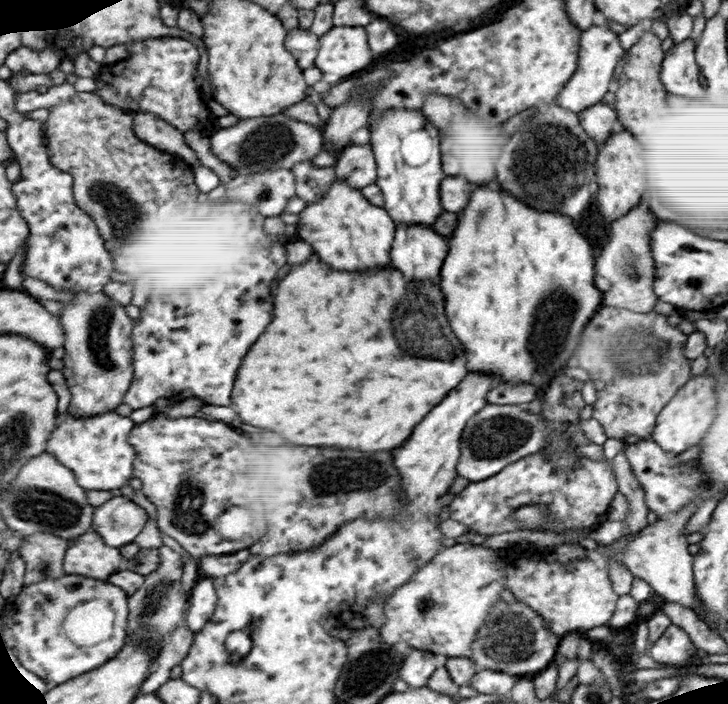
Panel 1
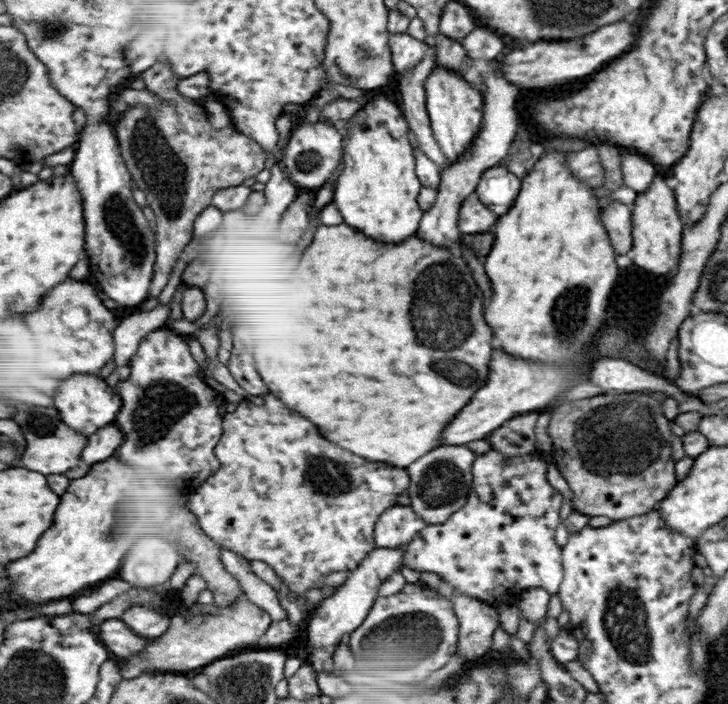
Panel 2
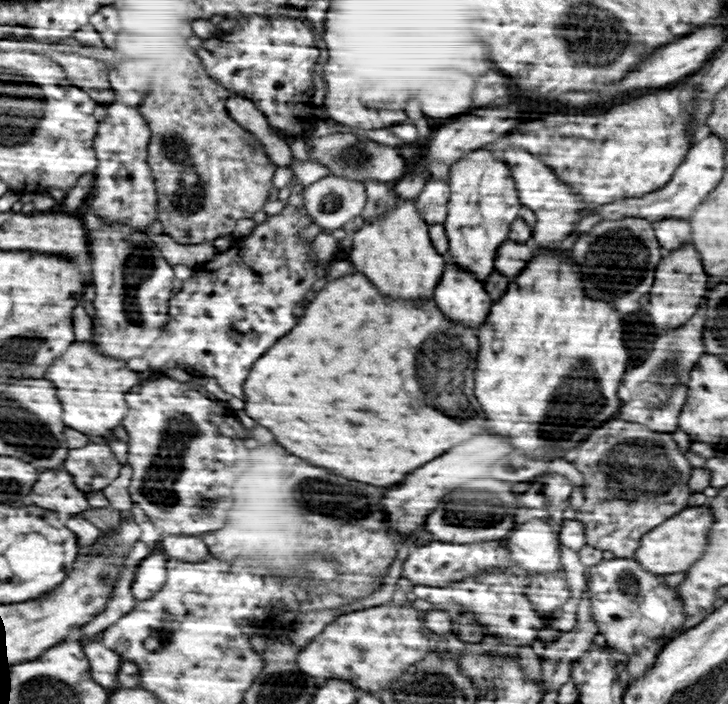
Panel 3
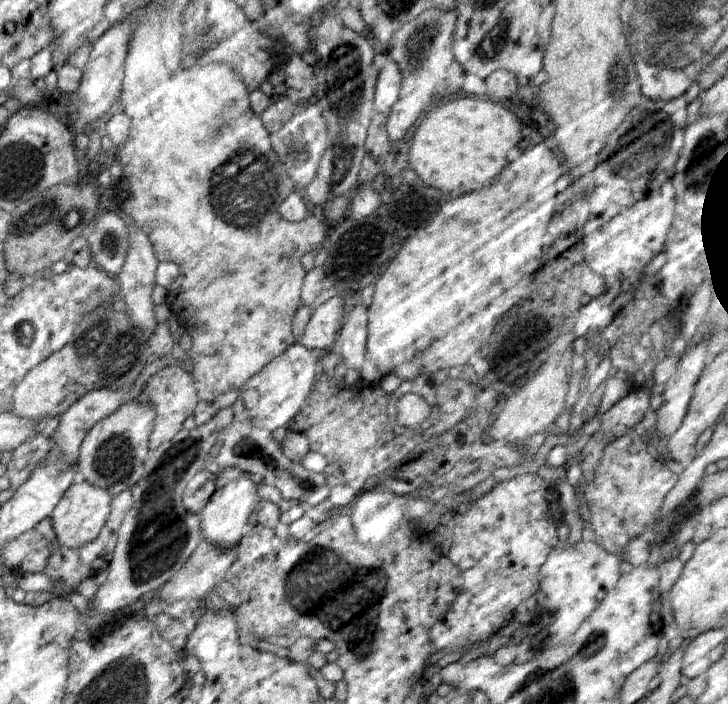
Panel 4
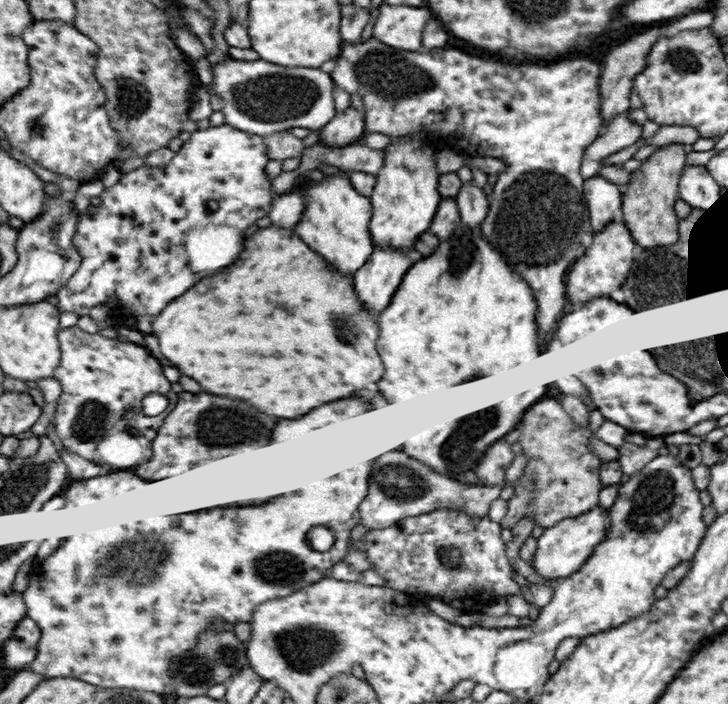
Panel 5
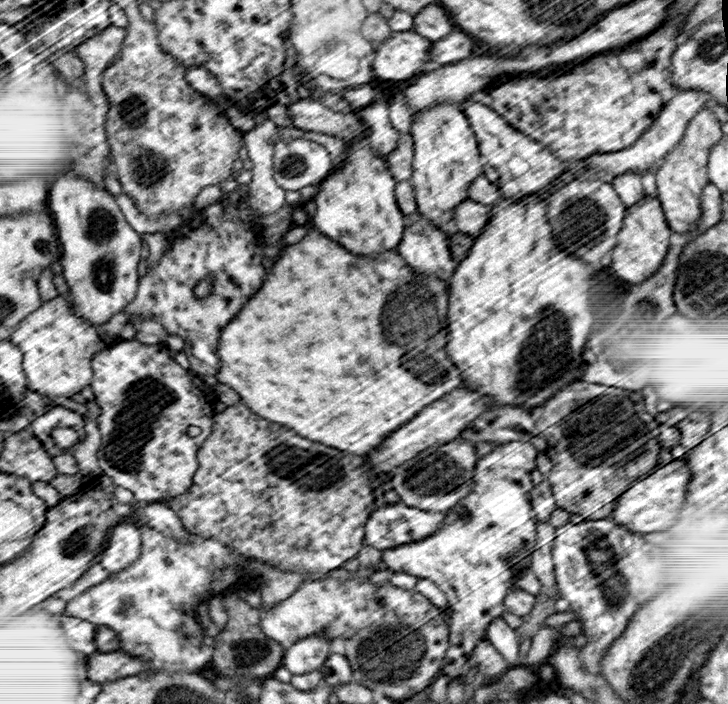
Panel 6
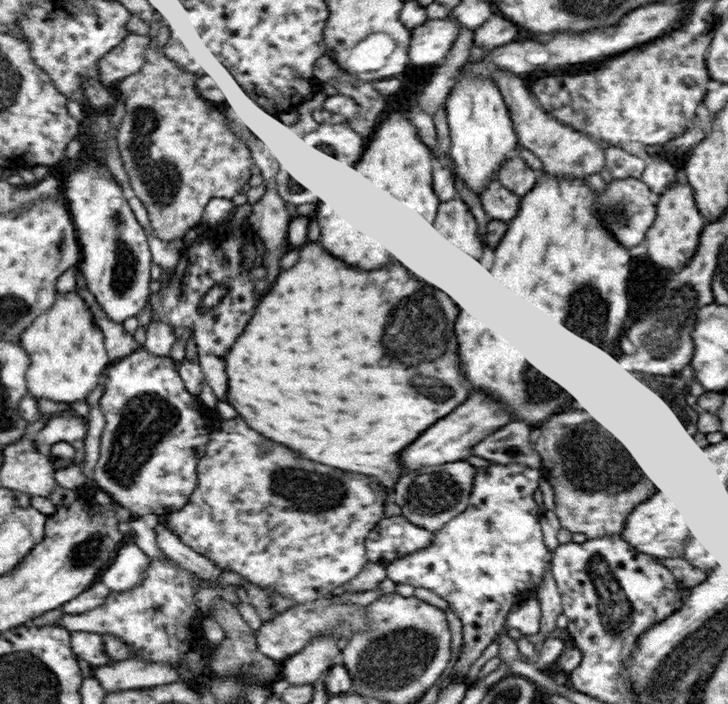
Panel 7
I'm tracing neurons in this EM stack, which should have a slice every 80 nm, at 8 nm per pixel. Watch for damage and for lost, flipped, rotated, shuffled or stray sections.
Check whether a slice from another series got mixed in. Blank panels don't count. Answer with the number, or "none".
4

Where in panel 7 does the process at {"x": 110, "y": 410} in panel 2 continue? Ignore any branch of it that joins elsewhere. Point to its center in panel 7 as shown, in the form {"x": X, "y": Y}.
{"x": 72, "y": 429}

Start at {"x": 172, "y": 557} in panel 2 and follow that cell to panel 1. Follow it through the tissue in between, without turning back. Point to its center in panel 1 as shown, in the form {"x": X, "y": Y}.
{"x": 204, "y": 600}

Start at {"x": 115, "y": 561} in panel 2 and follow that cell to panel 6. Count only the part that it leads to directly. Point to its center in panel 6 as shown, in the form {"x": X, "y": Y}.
{"x": 74, "y": 536}

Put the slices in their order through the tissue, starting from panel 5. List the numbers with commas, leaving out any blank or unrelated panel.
5, 1, 3, 6, 7, 2

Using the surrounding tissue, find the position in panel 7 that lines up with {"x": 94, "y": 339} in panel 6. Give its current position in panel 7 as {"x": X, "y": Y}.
{"x": 102, "y": 348}

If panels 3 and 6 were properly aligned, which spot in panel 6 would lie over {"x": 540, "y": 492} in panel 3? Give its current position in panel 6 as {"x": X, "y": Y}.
{"x": 508, "y": 454}

